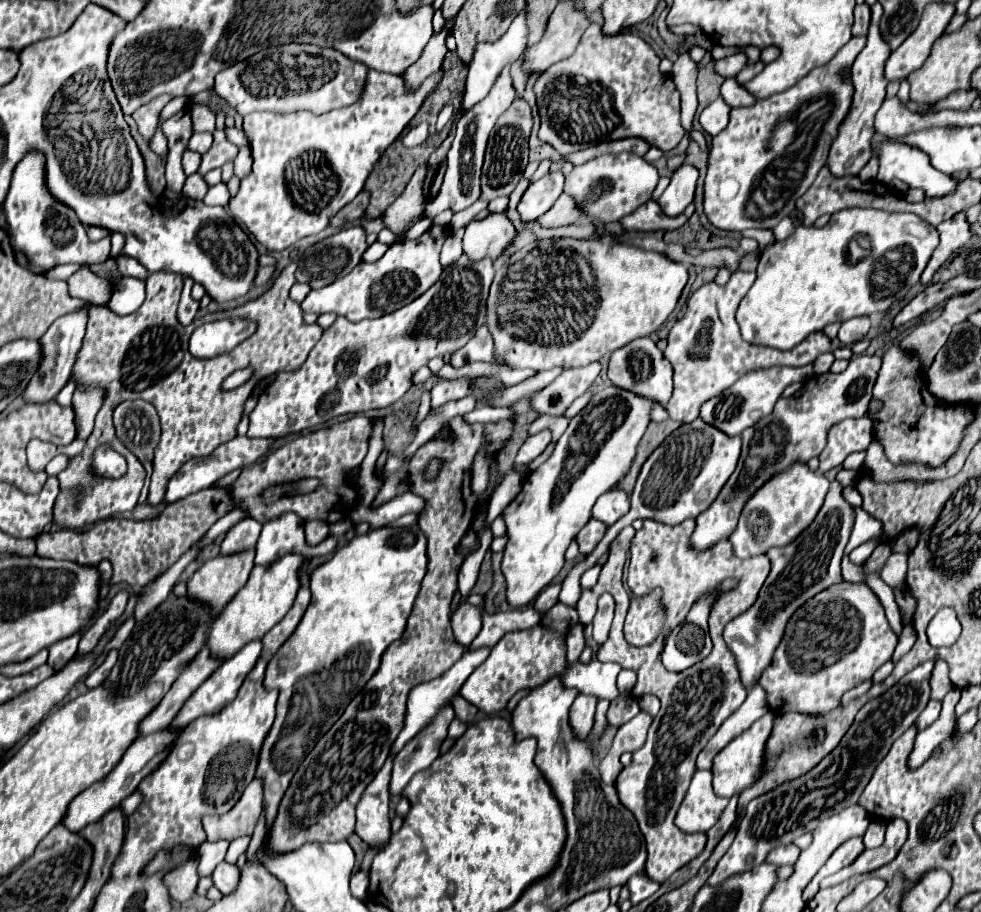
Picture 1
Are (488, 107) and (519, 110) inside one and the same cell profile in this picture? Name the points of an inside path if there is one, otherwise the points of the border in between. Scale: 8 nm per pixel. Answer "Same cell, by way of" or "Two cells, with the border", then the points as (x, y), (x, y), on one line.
Two cells, with the border (481, 187), (480, 177), (491, 130), (495, 127), (499, 116), (505, 110), (508, 110), (513, 100), (519, 96)

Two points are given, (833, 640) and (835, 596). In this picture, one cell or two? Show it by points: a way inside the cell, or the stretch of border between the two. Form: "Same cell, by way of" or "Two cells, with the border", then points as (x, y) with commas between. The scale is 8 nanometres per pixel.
Same cell, by way of (837, 618)

